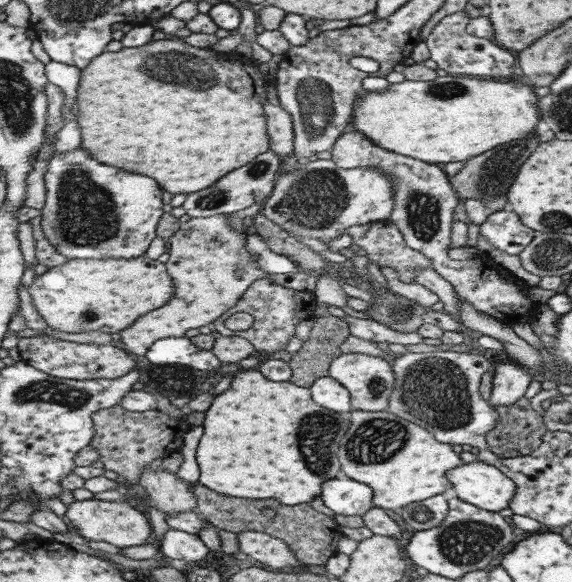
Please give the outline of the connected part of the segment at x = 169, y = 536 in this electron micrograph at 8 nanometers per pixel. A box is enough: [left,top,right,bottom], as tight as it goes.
[157,528,210,565]

